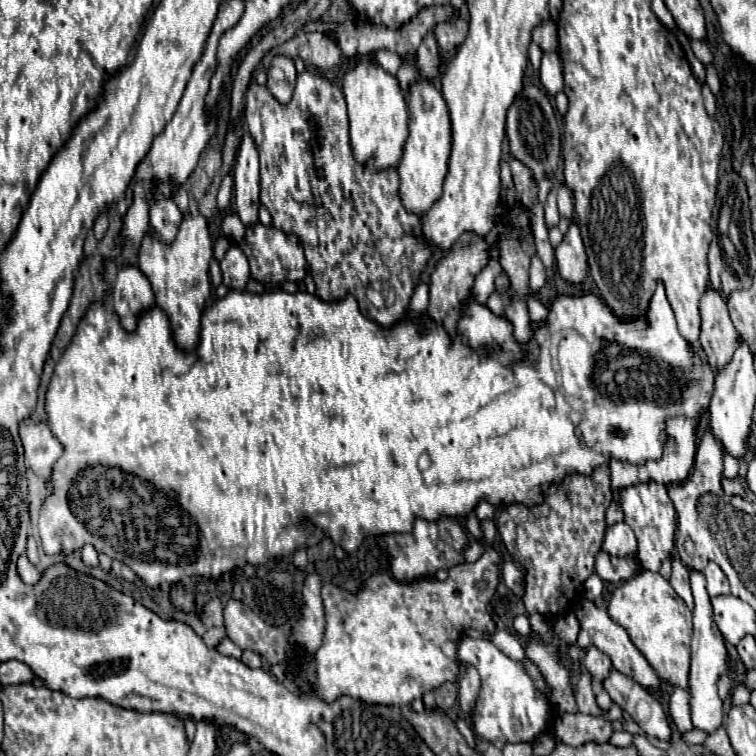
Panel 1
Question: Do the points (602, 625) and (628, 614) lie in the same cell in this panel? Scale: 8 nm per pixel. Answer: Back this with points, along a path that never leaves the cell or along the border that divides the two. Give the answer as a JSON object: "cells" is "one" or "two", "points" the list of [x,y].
{"cells":"two","points":[[605,607],[608,615],[626,630],[626,633],[630,636],[630,641],[634,643],[638,651],[642,652]]}

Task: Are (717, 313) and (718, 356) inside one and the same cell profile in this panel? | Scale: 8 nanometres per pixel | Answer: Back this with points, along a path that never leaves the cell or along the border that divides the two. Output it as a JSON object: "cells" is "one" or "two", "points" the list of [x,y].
{"cells":"one","points":[[726,331]]}

